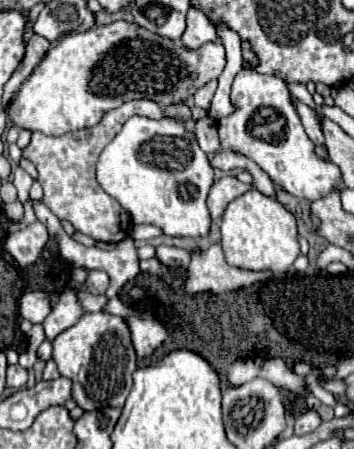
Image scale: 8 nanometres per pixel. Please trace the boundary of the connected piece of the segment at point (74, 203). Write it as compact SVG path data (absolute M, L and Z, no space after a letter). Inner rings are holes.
M137 99L137 101L125 101L121 107L111 109L109 113L105 113L105 117L89 127L89 129L81 129L81 131L71 131L65 133L63 137L49 137L43 133L33 133L29 147L23 149L23 157L29 159L37 171L39 171L39 183L43 185L45 197L43 203L61 219L71 221L71 225L93 237L95 241L105 241L105 243L119 243L123 241L131 229L131 217L125 213L125 209L121 209L121 205L109 197L101 185L97 185L95 179L95 163L97 157L101 155L103 147L119 133L119 129L123 127L123 123L133 117L133 115L143 115L149 119L161 119L161 117L173 117L179 123L185 123L187 119L191 119L191 109L185 103L177 103L177 105L157 105L155 101L149 99Z

